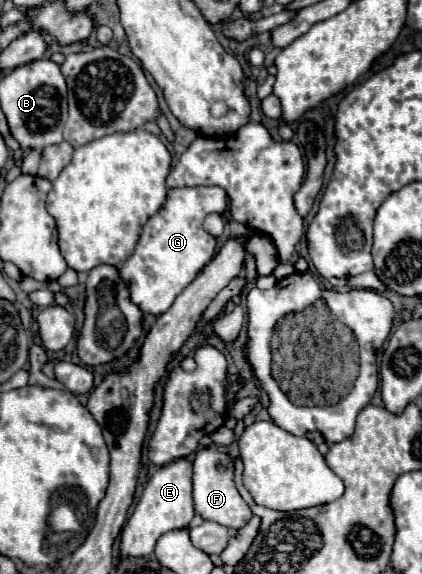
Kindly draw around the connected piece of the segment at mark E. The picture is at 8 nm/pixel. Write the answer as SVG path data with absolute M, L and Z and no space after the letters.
M181 458L171 464L161 466L147 482L135 506L135 512L131 514L131 518L127 520L121 532L119 554L123 558L139 558L139 556L153 554L157 540L165 532L187 530L193 516L195 516L195 510L193 510L193 498L191 498L191 462Z

